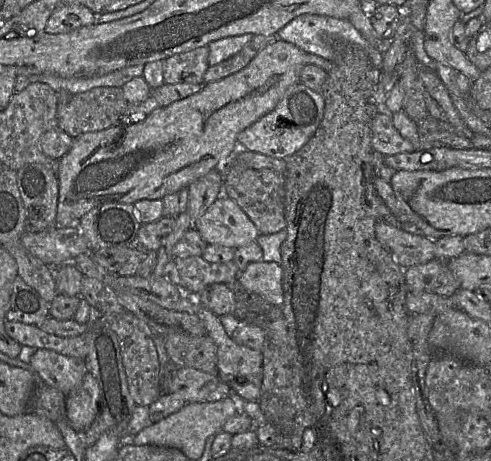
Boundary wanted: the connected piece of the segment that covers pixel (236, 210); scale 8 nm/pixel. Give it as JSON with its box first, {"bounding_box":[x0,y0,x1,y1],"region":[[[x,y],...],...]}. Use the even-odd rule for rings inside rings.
{"bounding_box":[193,195,259,249],"region":[[[221,195],[193,223],[207,244],[233,249],[257,241],[259,231],[243,209],[232,199]]]}

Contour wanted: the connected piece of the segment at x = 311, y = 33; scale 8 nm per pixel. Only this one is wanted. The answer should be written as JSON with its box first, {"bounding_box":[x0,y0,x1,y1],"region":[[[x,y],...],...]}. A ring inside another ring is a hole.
{"bounding_box":[276,14,382,68],"region":[[[303,14],[280,29],[276,36],[280,40],[296,45],[307,53],[315,54],[332,62],[335,60],[338,47],[344,44],[357,45],[367,52],[375,68],[381,68],[382,65],[382,52],[373,46],[347,19],[318,14]]]}

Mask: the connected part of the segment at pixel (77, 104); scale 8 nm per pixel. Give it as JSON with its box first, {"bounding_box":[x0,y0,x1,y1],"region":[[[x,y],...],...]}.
{"bounding_box":[57,87,128,138],"region":[[[97,87],[78,94],[59,94],[57,128],[76,138],[87,132],[107,129],[119,124],[124,117],[128,102],[121,87]]]}

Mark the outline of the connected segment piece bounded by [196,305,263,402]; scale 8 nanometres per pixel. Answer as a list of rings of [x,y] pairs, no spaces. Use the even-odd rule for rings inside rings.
[[[199,305],[196,315],[203,322],[206,334],[213,339],[217,346],[216,374],[220,381],[230,386],[237,399],[259,401],[263,382],[263,354],[261,350],[236,343],[225,331],[220,317],[206,307]]]

